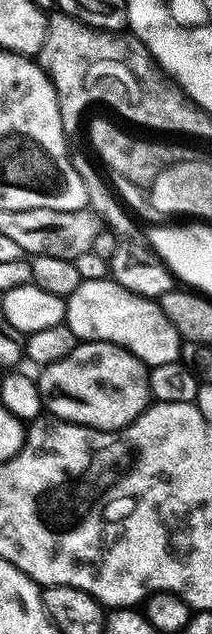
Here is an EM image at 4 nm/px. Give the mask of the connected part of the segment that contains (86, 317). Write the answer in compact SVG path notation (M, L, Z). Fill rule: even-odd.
M114 280L81 281L80 286L66 299L66 324L81 342L105 341L130 351L151 367L181 360L180 332L166 319L153 298L139 297L126 291Z

